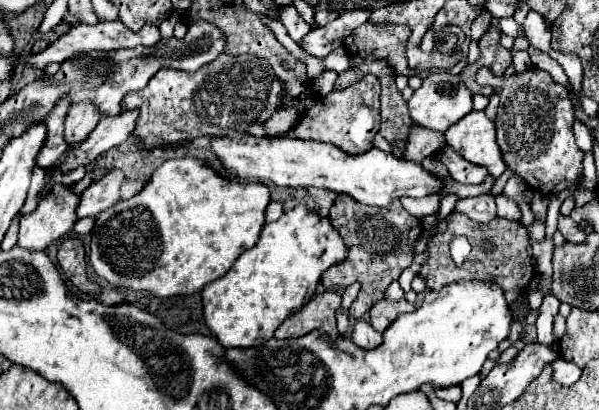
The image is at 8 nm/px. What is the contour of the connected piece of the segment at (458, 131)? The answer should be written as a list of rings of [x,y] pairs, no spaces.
[[[470,111],[454,127],[448,127],[444,135],[446,143],[466,161],[486,167],[496,179],[504,173],[506,165],[496,143],[496,129],[484,111]]]

